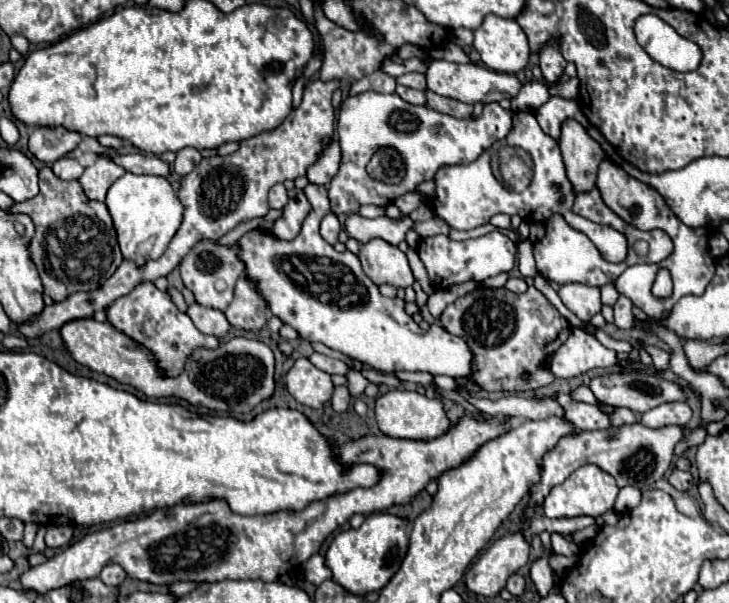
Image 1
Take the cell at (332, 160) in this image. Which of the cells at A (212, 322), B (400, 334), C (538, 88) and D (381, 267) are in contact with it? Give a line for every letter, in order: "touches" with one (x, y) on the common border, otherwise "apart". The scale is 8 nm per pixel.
A: apart
B: touches (318, 184)
C: apart
D: apart

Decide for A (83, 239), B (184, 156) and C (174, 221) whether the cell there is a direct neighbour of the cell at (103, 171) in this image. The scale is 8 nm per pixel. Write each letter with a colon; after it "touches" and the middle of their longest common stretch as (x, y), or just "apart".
A: touches (84, 193)
B: apart
C: touches (112, 184)

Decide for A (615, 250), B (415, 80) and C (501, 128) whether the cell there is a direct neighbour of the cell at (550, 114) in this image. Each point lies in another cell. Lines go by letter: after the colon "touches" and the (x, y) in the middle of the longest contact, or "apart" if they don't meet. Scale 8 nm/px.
A: touches (541, 127)
B: apart
C: apart

